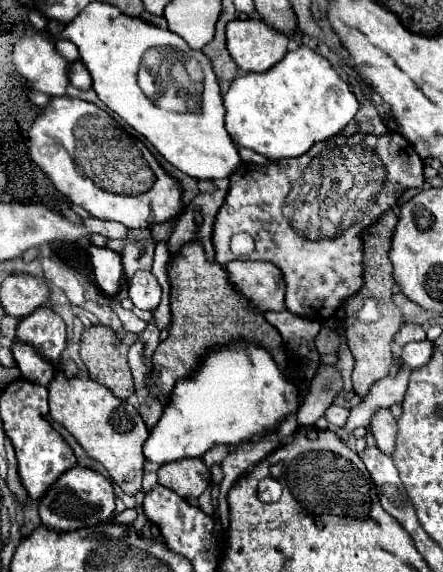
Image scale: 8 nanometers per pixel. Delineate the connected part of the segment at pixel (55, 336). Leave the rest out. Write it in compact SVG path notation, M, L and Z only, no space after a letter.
M42 306L22 318L16 340L32 344L44 358L58 364L58 356L66 348L66 324L52 308Z

